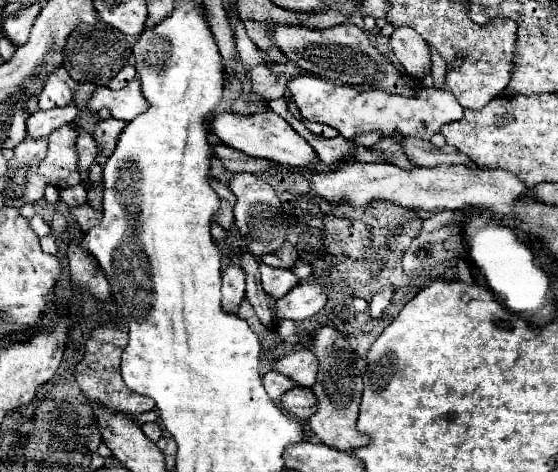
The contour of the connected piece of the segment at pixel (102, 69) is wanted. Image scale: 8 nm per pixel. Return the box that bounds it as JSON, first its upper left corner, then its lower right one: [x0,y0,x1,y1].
[63,22,131,82]

